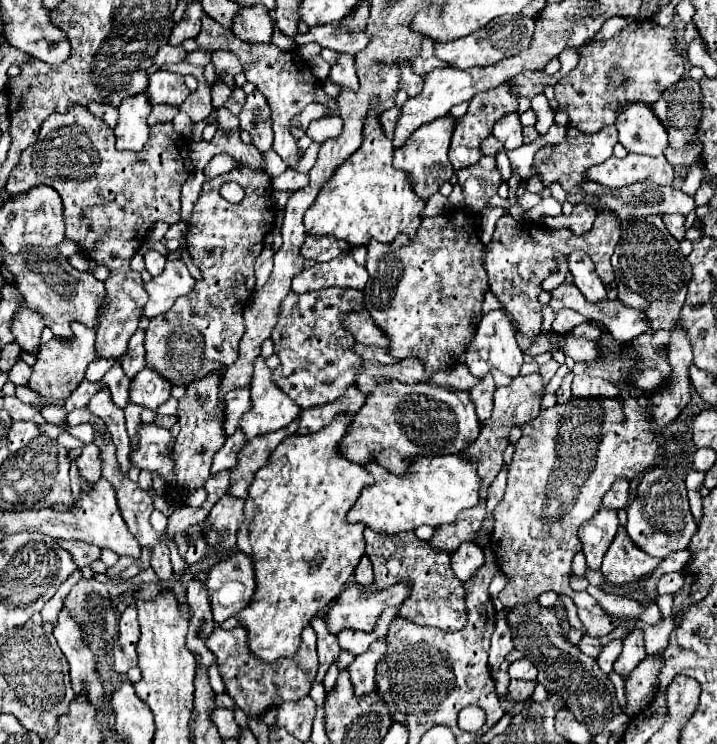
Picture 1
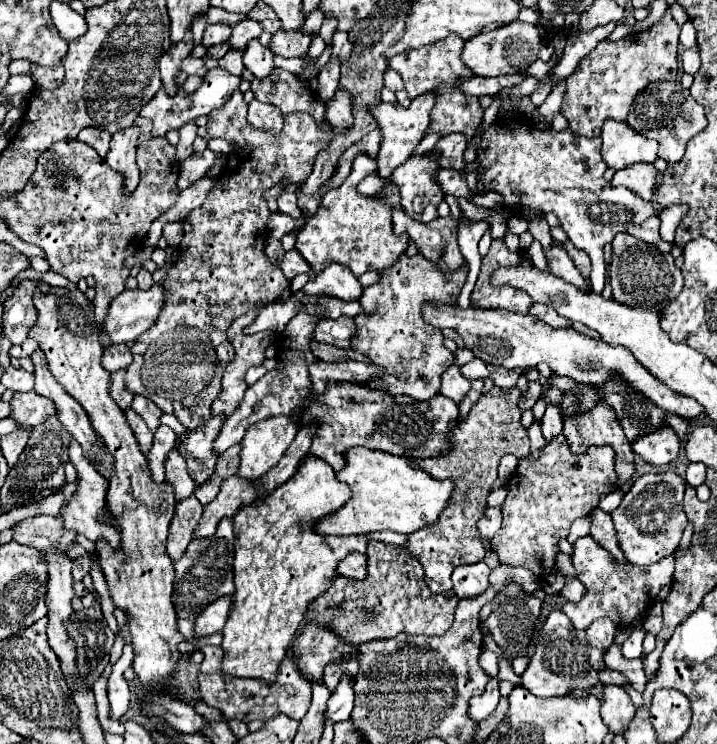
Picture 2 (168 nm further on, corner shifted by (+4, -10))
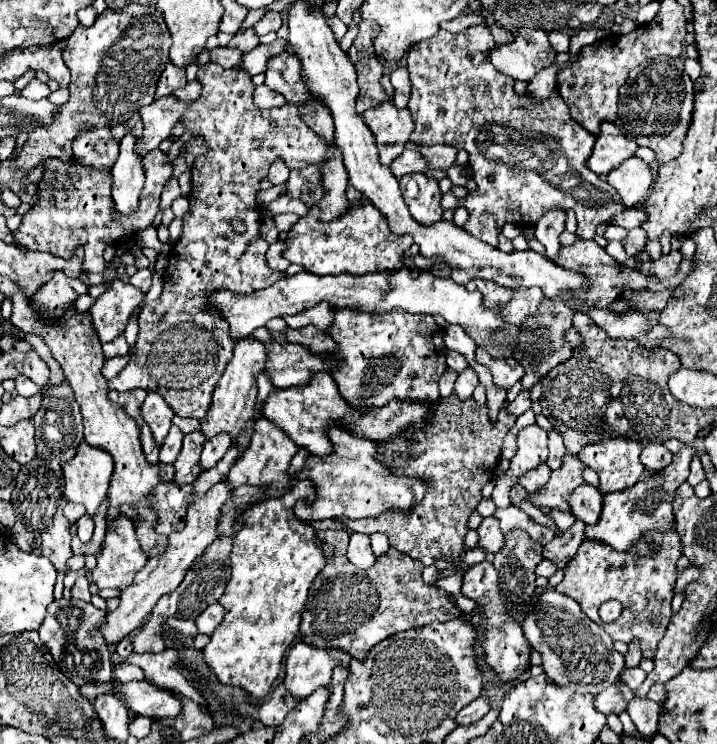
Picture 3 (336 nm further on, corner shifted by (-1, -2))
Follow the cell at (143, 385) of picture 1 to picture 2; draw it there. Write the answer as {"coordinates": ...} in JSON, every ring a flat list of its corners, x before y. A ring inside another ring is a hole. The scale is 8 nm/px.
{"coordinates":[[135,396,131,408,145,420,145,424,149,426,151,432,157,430,157,426,159,426,159,416,163,414,161,408,157,408,157,404,153,404,151,400,147,400,145,396]]}

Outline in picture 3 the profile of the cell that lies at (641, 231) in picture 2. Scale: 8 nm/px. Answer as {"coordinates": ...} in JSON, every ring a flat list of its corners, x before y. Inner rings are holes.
{"coordinates":[[630,208,630,210,624,210,624,212,616,214,616,216,612,216,610,224,616,224,620,228,630,230,630,228,638,228,642,224,642,220,646,220,646,212,642,212,638,208]]}

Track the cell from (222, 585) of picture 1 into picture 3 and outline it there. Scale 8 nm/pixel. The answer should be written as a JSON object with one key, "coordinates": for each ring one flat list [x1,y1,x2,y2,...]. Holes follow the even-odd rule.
{"coordinates":[[210,604,198,618,196,618,196,626,200,634,212,634,214,628,222,622,224,616,224,608,220,604]]}

